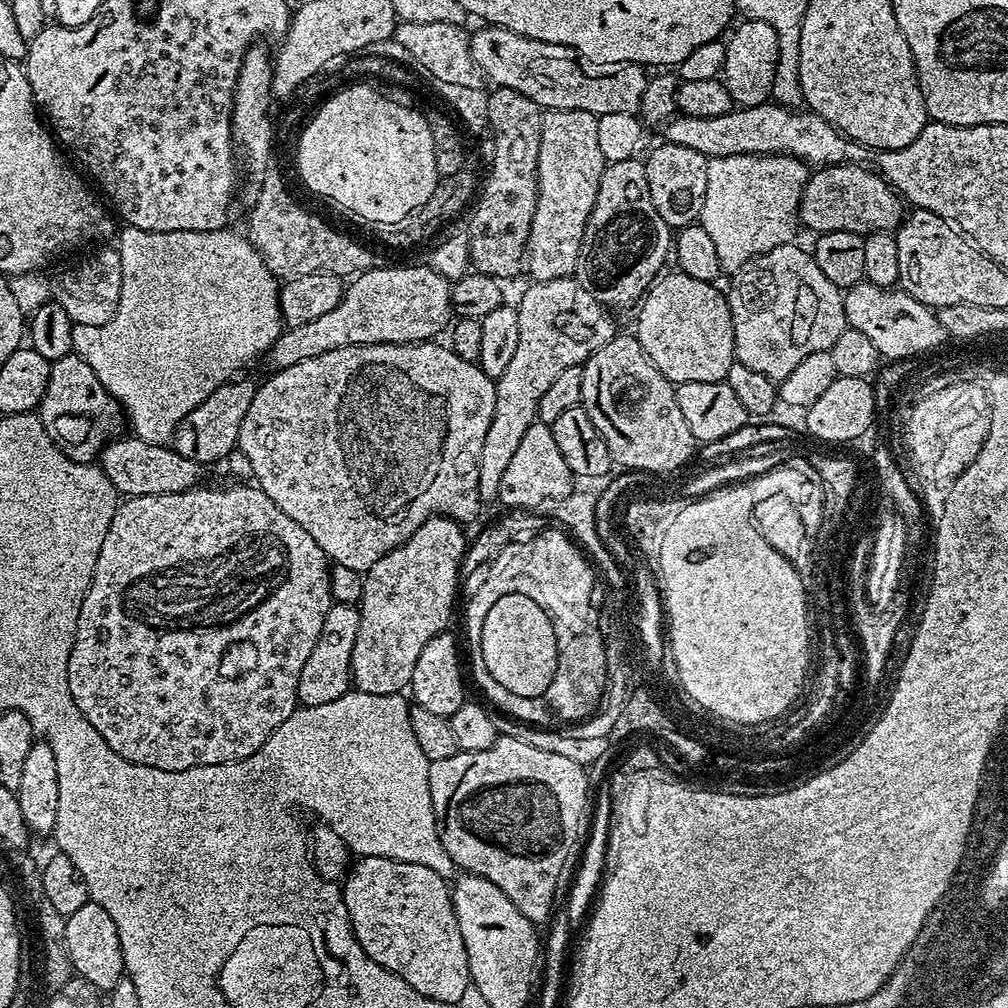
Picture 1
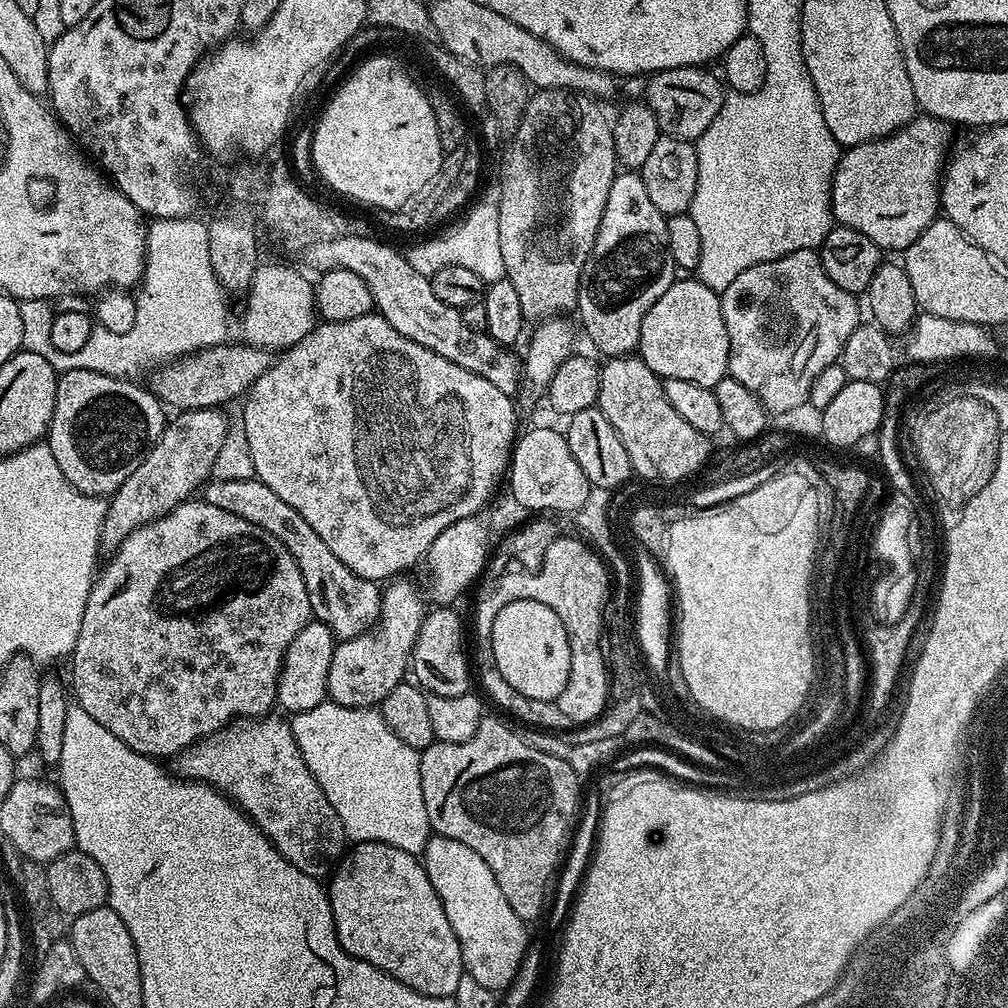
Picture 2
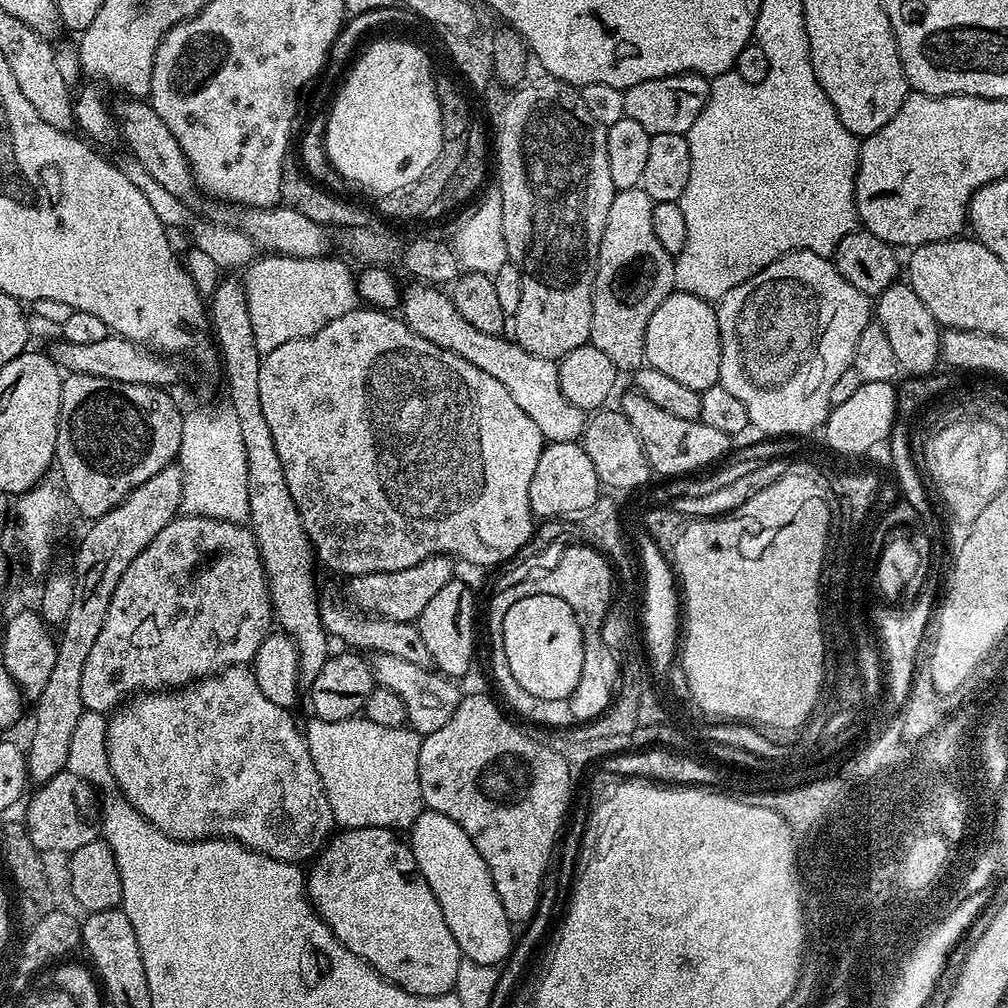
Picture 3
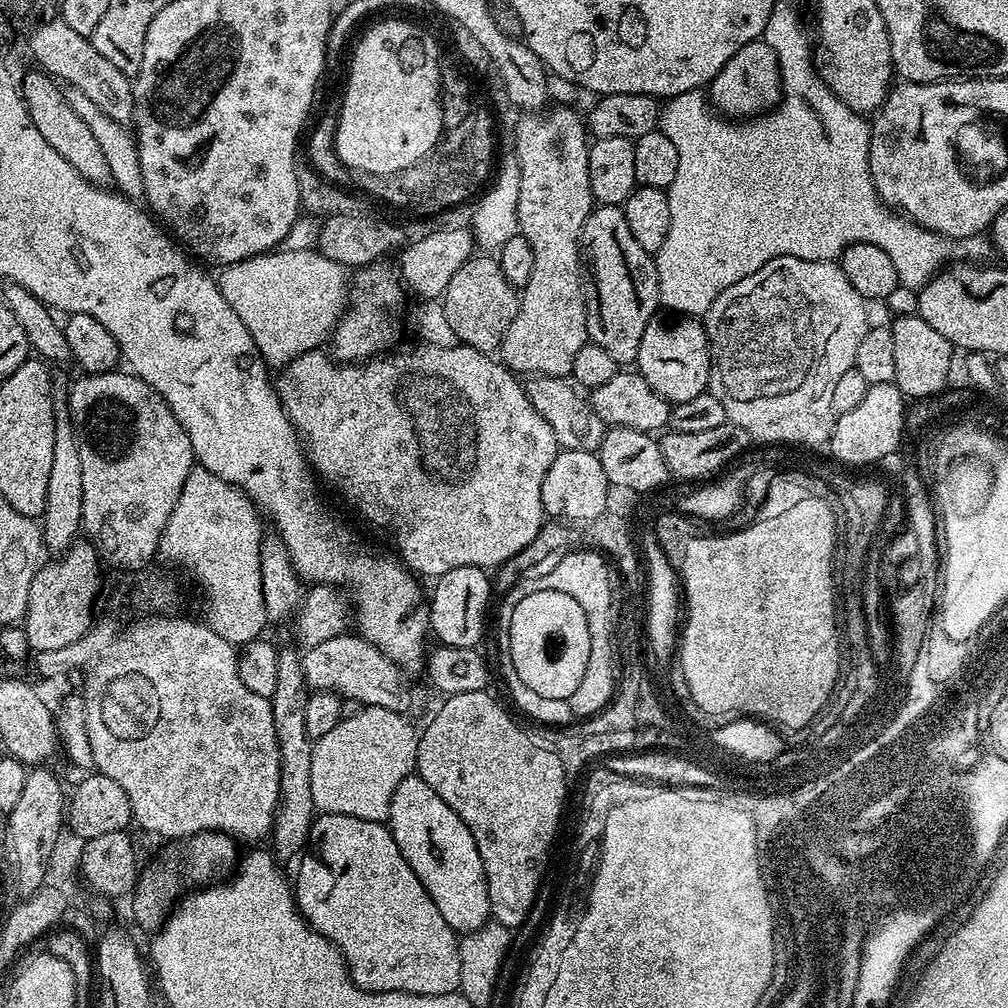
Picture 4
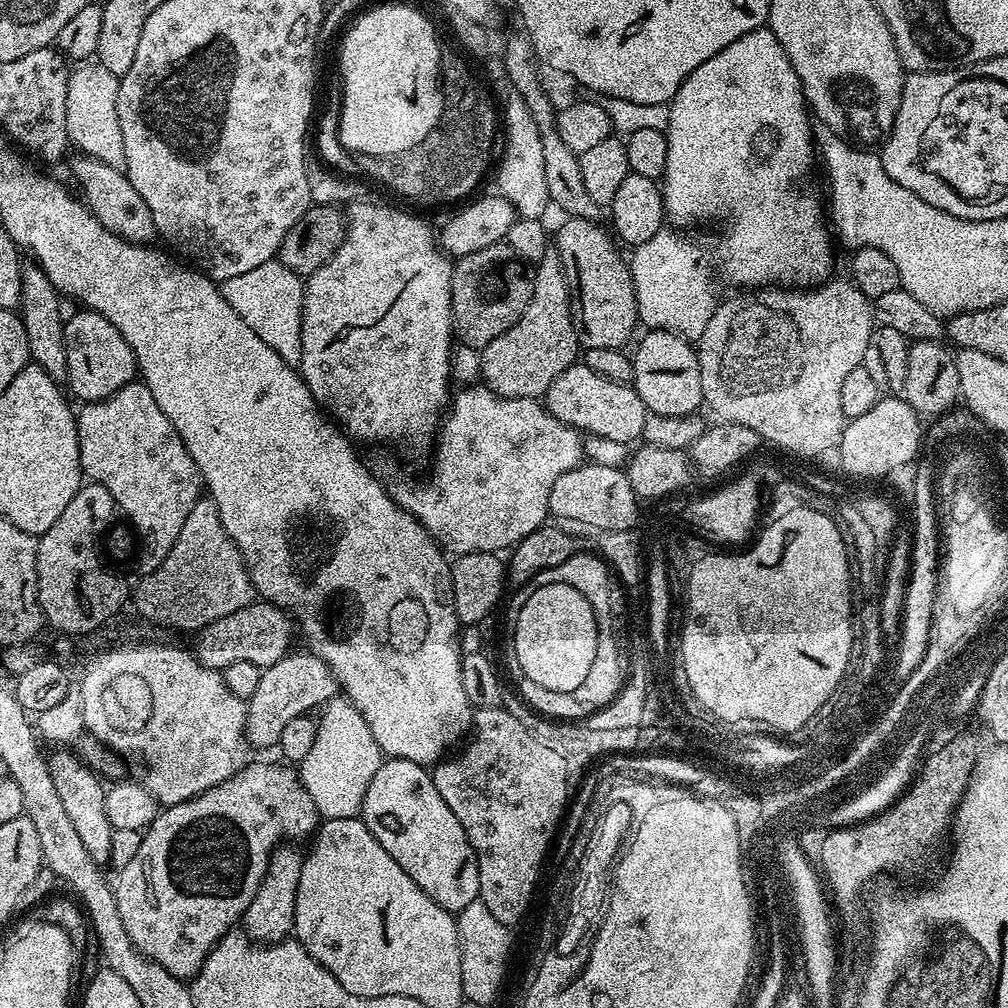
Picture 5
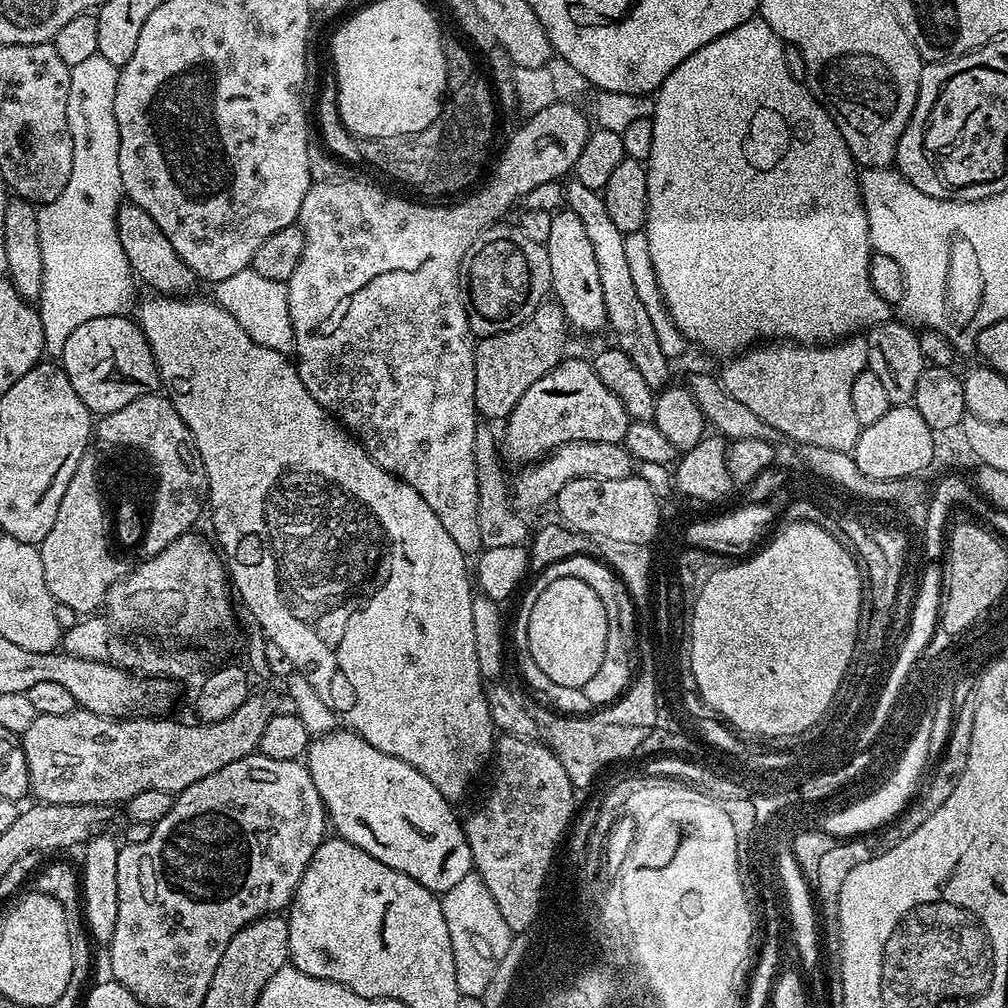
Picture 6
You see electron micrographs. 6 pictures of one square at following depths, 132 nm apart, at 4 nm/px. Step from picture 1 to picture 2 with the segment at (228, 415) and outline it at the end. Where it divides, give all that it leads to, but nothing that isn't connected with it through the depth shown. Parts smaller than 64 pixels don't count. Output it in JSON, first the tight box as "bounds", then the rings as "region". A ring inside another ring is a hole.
{"bounds":[100,408,230,549],"region":[[[220,408],[190,410],[173,415],[176,417],[165,423],[158,442],[154,442],[146,454],[142,466],[138,466],[108,500],[100,535],[101,549],[116,549],[134,530],[166,515],[203,489],[213,475],[215,459],[230,431],[230,424],[222,413]]]}

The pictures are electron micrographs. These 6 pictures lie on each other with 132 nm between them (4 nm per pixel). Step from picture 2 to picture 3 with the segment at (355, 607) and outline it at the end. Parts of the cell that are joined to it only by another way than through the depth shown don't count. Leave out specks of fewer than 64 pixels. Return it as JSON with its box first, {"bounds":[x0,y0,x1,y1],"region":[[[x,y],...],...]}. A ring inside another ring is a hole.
{"bounds":[320,592,429,668],"region":[[[324,592],[320,598],[320,617],[322,626],[329,637],[341,640],[341,645],[364,654],[394,654],[406,662],[414,662],[423,668],[429,667],[428,651],[420,637],[420,629],[412,622],[394,622],[381,616],[374,616],[357,610],[343,595],[335,596],[332,592]]]}

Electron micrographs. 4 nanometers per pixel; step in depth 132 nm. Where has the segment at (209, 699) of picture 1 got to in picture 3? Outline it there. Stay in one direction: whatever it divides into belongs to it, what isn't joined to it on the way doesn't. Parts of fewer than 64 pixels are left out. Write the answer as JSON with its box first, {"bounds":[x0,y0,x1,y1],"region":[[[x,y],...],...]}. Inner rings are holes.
{"bounds":[82,515,273,714],"region":[[[177,515],[126,566],[126,574],[110,598],[106,622],[102,622],[102,631],[86,657],[86,666],[82,666],[84,707],[89,712],[108,714],[137,694],[175,690],[225,668],[251,665],[258,646],[273,628],[268,579],[251,527],[212,517]]]}

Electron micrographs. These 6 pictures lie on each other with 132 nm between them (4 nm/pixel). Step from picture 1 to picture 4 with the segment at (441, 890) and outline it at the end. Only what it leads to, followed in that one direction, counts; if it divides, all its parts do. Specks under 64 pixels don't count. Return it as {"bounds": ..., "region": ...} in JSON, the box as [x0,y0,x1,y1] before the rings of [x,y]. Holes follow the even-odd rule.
{"bounds":[294,811,460,996],"region":[[[325,811],[312,821],[307,845],[299,857],[300,869],[294,876],[296,907],[308,925],[338,949],[348,973],[358,987],[367,992],[405,992],[437,996],[457,991],[460,986],[460,940],[438,914],[434,898],[426,894],[418,874],[410,870],[398,842],[394,842],[387,823],[361,816],[330,814]]]}

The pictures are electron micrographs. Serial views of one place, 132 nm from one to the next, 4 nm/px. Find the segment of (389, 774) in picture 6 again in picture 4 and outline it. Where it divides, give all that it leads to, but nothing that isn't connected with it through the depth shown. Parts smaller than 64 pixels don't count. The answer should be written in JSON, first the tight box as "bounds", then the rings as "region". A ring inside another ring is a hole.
{"bounds":[388,774,490,934],"region":[[[418,774],[402,778],[398,782],[398,790],[394,790],[394,798],[390,802],[388,829],[392,832],[394,842],[398,842],[398,850],[402,850],[402,858],[418,874],[418,882],[434,898],[434,906],[438,906],[438,914],[446,918],[446,926],[450,926],[457,934],[467,934],[478,930],[490,920],[490,898],[486,890],[486,874],[482,866],[482,854],[478,854],[474,834],[426,786],[426,782]]]}

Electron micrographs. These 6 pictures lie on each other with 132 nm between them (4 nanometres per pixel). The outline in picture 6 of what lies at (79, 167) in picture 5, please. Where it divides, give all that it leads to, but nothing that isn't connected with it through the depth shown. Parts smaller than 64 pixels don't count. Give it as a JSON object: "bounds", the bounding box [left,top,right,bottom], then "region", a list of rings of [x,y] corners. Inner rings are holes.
{"bounds":[116,202,198,298],"region":[[[131,202],[121,203],[116,225],[118,242],[122,242],[122,250],[126,250],[128,265],[141,281],[144,279],[153,288],[153,293],[173,298],[191,293],[188,291],[198,284],[198,277],[192,273],[190,266],[186,266],[186,262],[182,262],[182,258],[178,258],[178,250],[174,250],[174,246],[170,246],[170,238],[162,234],[162,226],[158,226],[158,222],[154,222],[154,218],[150,218],[142,206]]]}

